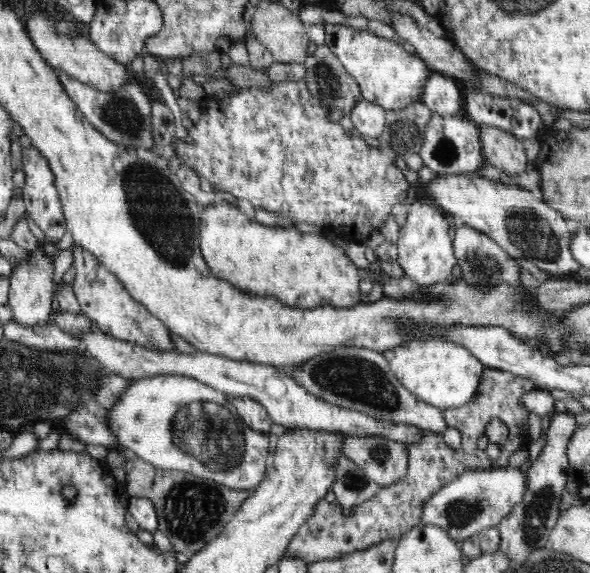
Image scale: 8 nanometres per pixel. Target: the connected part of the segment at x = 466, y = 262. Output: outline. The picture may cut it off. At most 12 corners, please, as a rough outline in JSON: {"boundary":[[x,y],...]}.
{"boundary":[[463,225],[452,240],[472,287],[516,285],[520,265],[491,237]]}

